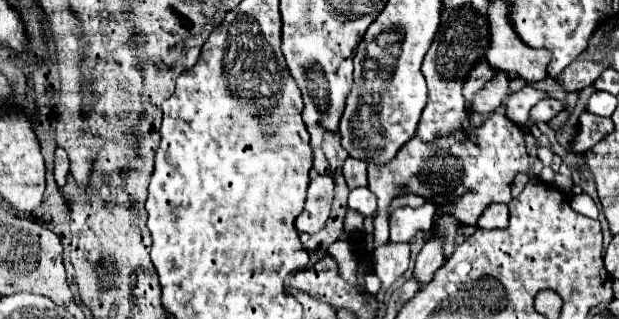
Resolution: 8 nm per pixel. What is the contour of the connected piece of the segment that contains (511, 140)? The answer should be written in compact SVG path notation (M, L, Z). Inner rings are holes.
M495 112L487 122L471 132L455 132L451 136L439 136L437 140L423 142L411 138L401 152L389 162L387 168L369 166L369 190L377 196L377 220L374 220L374 249L389 241L388 209L393 196L407 192L435 200L441 212L453 216L463 226L477 226L477 218L491 202L505 202L511 196L509 182L521 172L529 174L529 156L525 150L523 128L513 124L505 114ZM463 140L469 142L467 158L463 160Z

